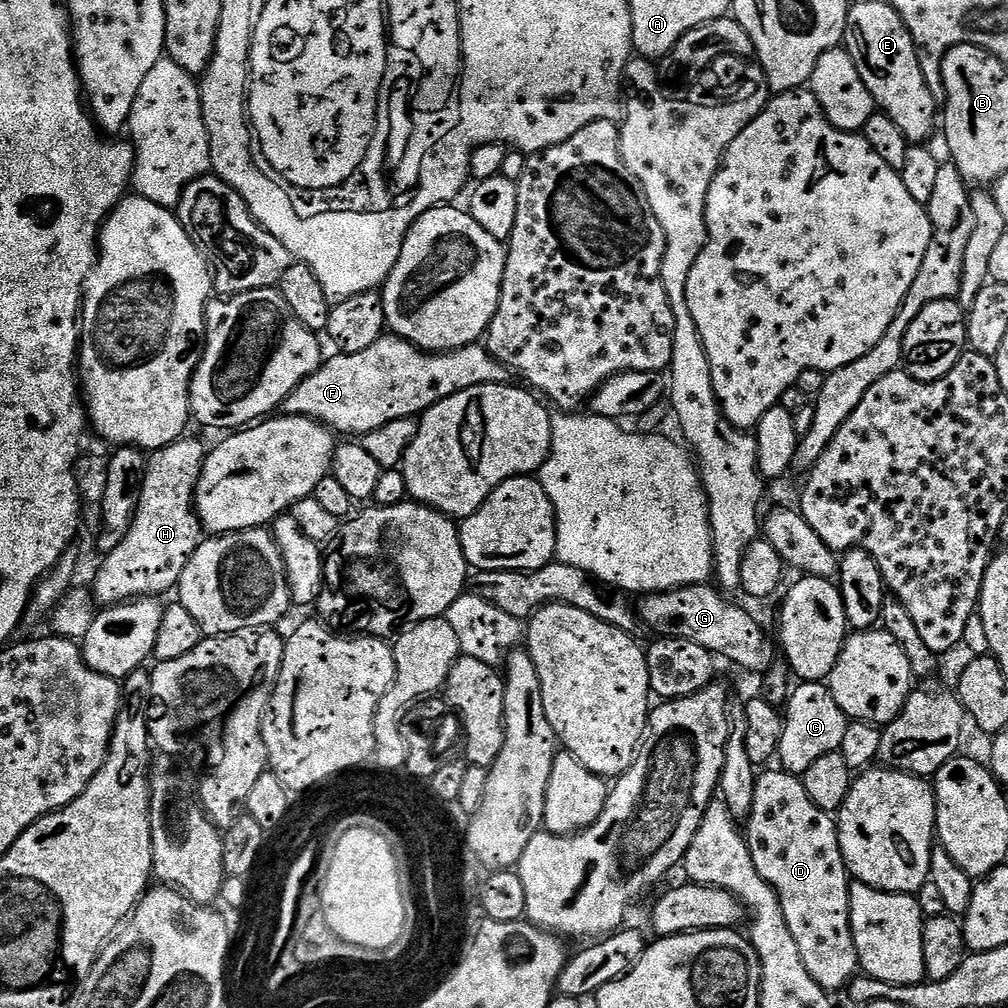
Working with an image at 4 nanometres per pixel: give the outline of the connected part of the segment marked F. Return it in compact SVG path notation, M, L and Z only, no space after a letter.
M385 334L378 338L378 342L374 342L374 346L358 350L358 354L332 354L329 360L327 357L317 372L307 376L288 395L282 408L289 416L308 416L312 420L319 420L336 434L363 434L378 430L378 426L386 426L386 422L394 422L398 418L419 417L430 406L442 402L442 398L450 398L462 390L470 390L470 386L506 384L509 380L508 367L494 359L487 347L479 343L467 344L465 348L456 348L453 352L425 352L398 335Z

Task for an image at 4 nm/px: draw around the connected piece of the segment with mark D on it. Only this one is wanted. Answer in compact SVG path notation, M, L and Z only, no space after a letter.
M761 771L756 778L754 806L746 821L750 858L754 862L754 870L758 870L758 874L762 874L762 878L766 878L768 885L778 894L786 926L790 926L790 934L794 934L794 942L798 942L798 954L802 954L802 962L806 970L810 970L810 978L814 978L825 992L836 994L839 988L840 991L847 989L858 972L848 913L850 875L839 848L837 821L810 802L810 794L806 794L806 786L799 775L775 771Z

